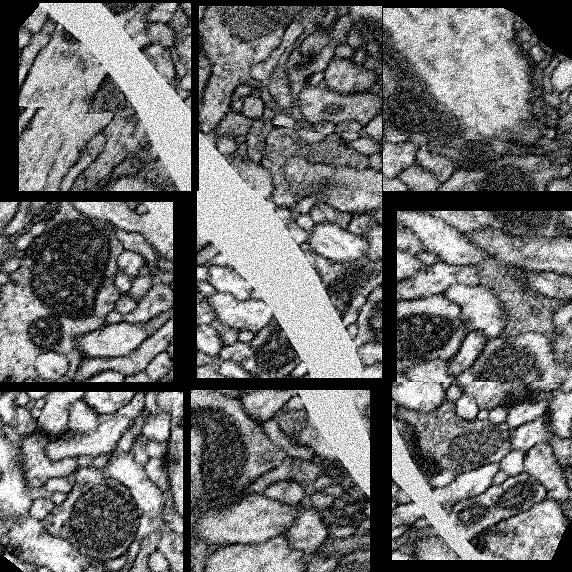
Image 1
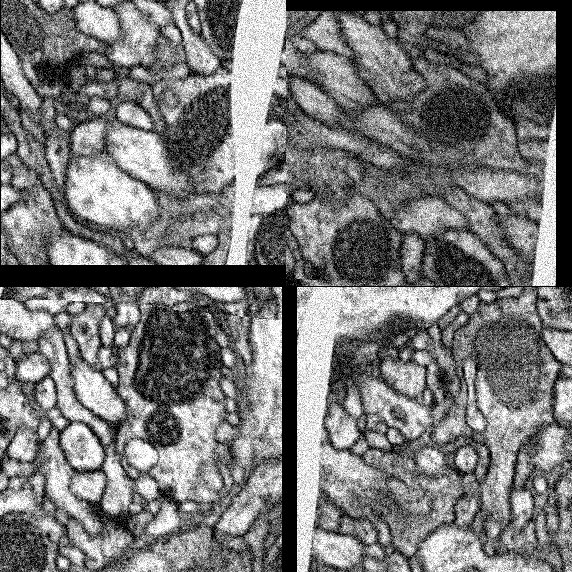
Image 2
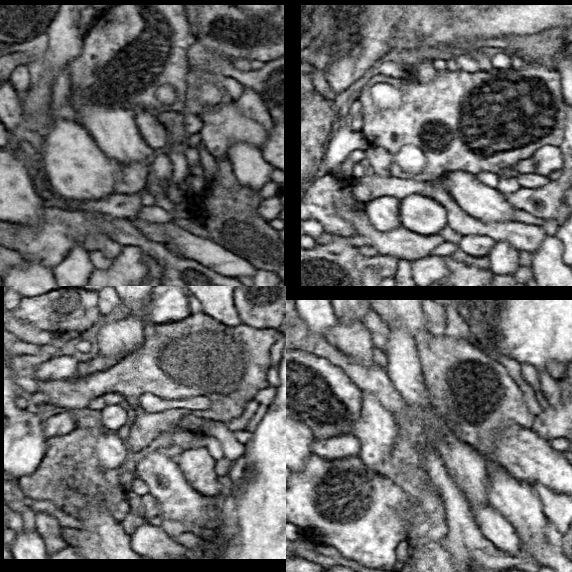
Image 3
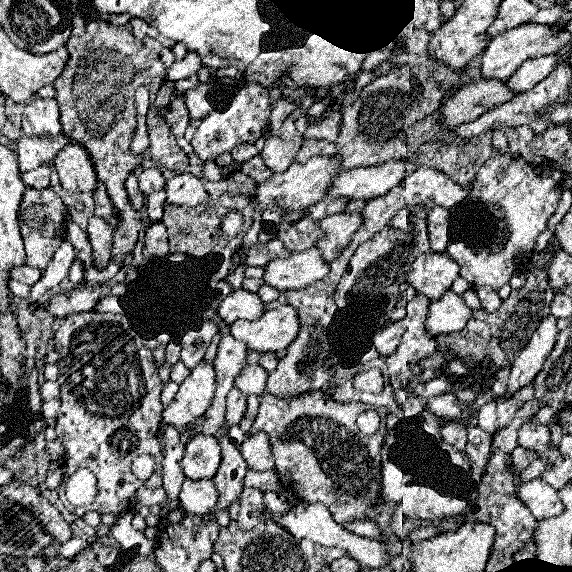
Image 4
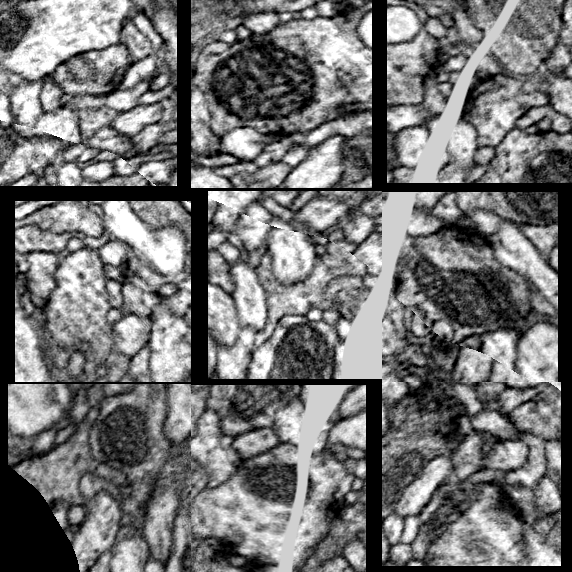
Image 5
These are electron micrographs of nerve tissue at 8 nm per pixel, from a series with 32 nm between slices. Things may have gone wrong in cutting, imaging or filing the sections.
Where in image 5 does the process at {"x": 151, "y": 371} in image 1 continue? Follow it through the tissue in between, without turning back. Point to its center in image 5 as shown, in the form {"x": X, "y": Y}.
{"x": 377, "y": 207}

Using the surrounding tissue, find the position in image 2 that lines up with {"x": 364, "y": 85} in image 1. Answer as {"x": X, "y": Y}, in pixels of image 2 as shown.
{"x": 387, "y": 377}

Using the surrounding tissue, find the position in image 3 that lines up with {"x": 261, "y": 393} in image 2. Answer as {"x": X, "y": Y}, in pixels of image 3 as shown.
{"x": 465, "y": 34}

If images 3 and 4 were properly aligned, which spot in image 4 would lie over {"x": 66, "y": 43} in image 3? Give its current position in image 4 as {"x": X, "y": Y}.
{"x": 311, "y": 520}

